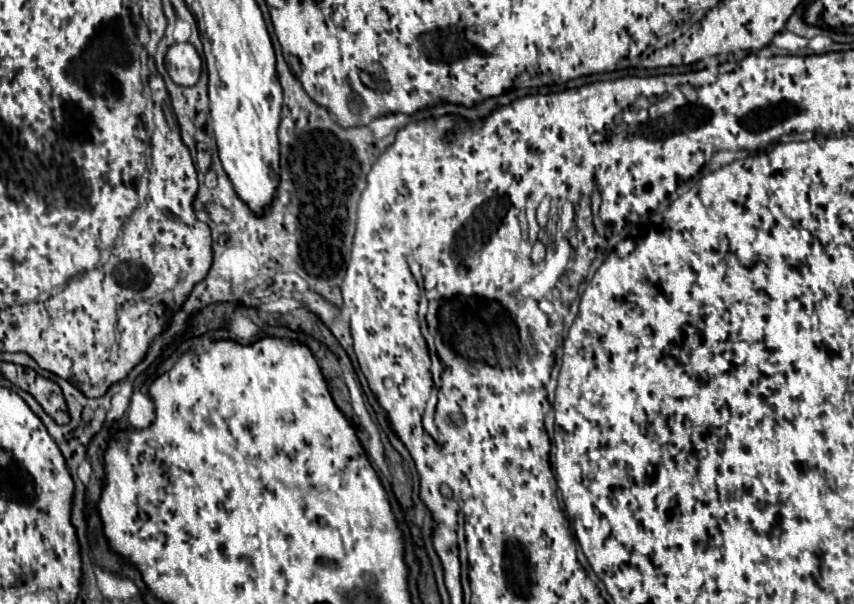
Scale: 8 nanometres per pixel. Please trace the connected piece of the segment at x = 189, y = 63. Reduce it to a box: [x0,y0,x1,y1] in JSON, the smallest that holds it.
[166,43,202,87]

